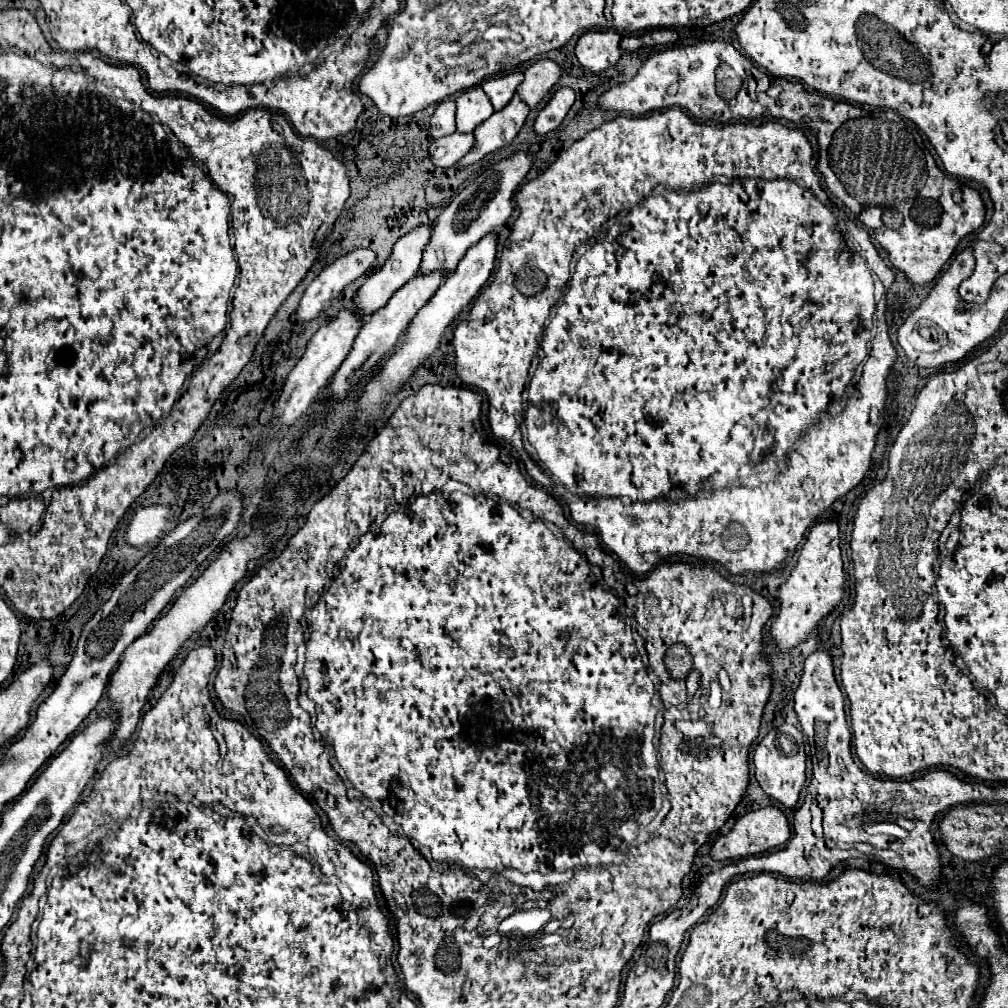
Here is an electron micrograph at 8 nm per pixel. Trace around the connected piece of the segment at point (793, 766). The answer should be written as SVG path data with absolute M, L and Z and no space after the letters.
M784 724L780 728L772 728L762 742L758 744L754 752L754 764L756 764L756 780L762 786L762 790L780 802L784 808L794 808L800 796L800 790L804 786L804 772L806 772L806 746L804 736L798 728Z

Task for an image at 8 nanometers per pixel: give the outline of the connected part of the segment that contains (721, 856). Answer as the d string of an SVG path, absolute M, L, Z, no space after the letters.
M766 806L766 808L754 810L754 812L748 812L746 816L742 816L726 836L720 836L714 842L710 856L712 856L712 860L718 860L718 862L732 860L732 858L744 858L744 856L756 856L756 854L768 852L776 846L782 846L788 838L790 838L790 828L788 828L788 820L782 814L782 810L776 806Z

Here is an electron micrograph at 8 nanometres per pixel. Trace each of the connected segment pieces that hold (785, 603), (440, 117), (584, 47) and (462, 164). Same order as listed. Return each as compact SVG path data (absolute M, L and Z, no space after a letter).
M832 520L816 522L800 550L798 564L790 572L788 580L778 588L780 612L770 626L770 636L780 652L792 652L804 640L810 638L818 622L828 616L844 598L844 570L838 546L838 524Z
M448 98L448 100L444 100L444 102L438 104L436 112L430 118L432 138L442 138L442 136L448 136L448 134L456 132L454 112L456 112L456 102L452 98Z
M612 30L584 32L576 44L576 58L592 72L614 66L620 60L620 34Z
M514 96L512 102L508 102L506 108L500 112L494 112L488 120L484 120L474 130L474 146L472 150L454 166L454 168L466 168L478 160L482 160L486 154L510 144L514 136L520 132L520 128L526 122L530 108L520 100L520 96Z

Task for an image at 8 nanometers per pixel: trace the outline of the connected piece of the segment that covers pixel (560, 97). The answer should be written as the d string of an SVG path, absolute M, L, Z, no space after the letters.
M560 88L558 92L554 92L552 100L536 116L534 132L544 136L546 132L552 132L554 128L558 128L572 104L574 104L574 90L572 88Z

